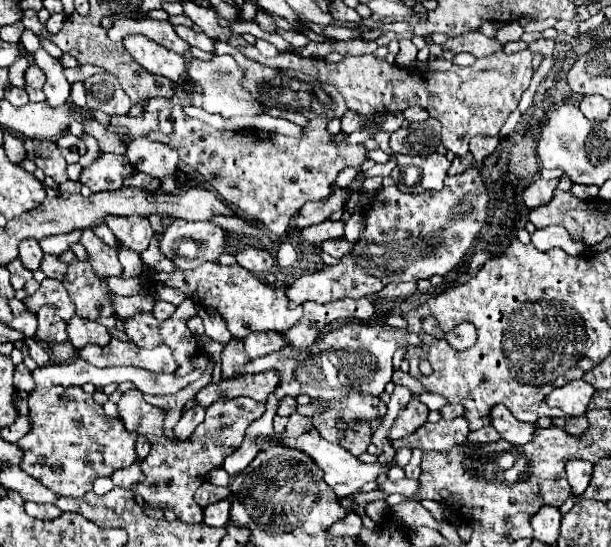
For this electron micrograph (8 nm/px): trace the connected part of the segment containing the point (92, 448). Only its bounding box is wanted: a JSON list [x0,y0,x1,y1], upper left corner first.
[16,386,138,496]

